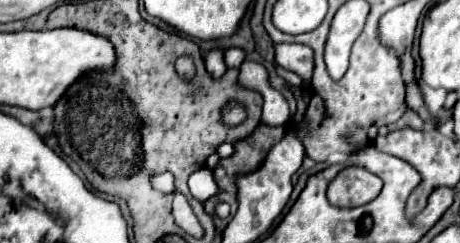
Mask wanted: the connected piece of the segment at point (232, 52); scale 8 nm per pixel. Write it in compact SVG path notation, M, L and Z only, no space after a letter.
M229 49L225 51L225 65L229 69L237 69L245 61L245 53L241 49Z

